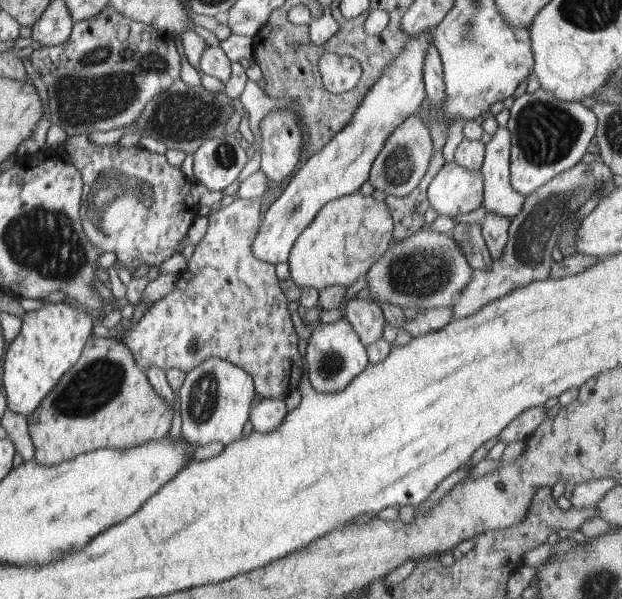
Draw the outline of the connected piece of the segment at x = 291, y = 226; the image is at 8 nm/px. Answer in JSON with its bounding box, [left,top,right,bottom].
[251,32,431,264]

